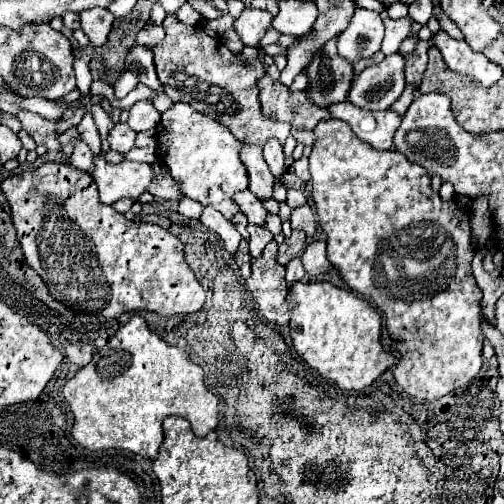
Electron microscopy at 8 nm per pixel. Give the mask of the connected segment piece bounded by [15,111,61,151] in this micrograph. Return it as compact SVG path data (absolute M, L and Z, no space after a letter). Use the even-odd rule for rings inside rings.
M19 111L15 117L21 121L23 131L27 131L37 145L43 145L43 147L53 149L53 151L61 149L59 137L55 133L55 129L57 129L55 121L47 121L41 115L29 113L29 111Z

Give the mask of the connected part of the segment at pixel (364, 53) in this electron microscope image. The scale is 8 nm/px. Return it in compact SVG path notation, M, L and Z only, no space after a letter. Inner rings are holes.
M357 7L353 17L349 19L347 29L337 37L339 55L349 61L357 61L359 57L373 57L381 49L383 41L383 21L375 11L367 11Z

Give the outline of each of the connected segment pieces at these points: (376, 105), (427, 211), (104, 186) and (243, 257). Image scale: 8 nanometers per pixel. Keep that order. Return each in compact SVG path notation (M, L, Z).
M387 55L381 63L363 69L349 87L347 101L365 111L385 111L403 93L405 87L405 59Z
M327 119L327 121L321 121L317 127L315 127L315 135L317 135L317 141L313 145L313 151L309 155L309 171L311 171L311 197L313 197L313 203L315 203L315 211L317 211L317 217L319 217L319 223L321 223L321 229L325 231L327 235L327 259L331 261L331 265L339 271L341 279L345 281L345 285L361 295L369 295L373 299L373 303L385 313L387 317L387 333L389 337L393 339L393 349L399 353L399 361L393 365L393 377L395 381L403 387L403 391L409 395L409 397L415 397L415 399L423 399L423 401L435 401L435 399L441 399L449 393L453 393L455 389L459 389L461 385L473 381L483 365L483 355L481 355L481 349L483 349L483 331L481 331L481 325L479 325L479 311L481 311L481 289L477 287L475 283L475 277L471 273L471 259L475 255L475 245L471 243L473 235L471 235L471 225L469 225L469 209L465 207L459 207L457 209L457 203L455 199L451 201L443 201L443 199L433 199L433 189L431 189L431 177L429 173L407 161L407 157L403 157L399 151L377 151L377 149L371 149L371 145L359 141L353 133L353 129L345 123L345 121L339 121L339 119Z
M103 155L95 157L95 167L93 171L89 171L89 175L95 179L99 201L105 205L113 205L123 197L137 199L153 179L151 165L147 163L123 161L119 165L113 165L107 163Z
M241 241L241 245L239 245L239 249L237 249L237 253L233 255L235 257L235 263L239 265L239 271L241 271L241 275L247 279L249 275L251 275L251 255L249 255L249 245L247 245L247 241Z

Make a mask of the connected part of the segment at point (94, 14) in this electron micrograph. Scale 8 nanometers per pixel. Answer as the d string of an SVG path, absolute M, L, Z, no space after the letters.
M95 7L81 13L81 29L89 37L89 47L101 47L107 43L107 35L111 31L115 17L111 11Z

